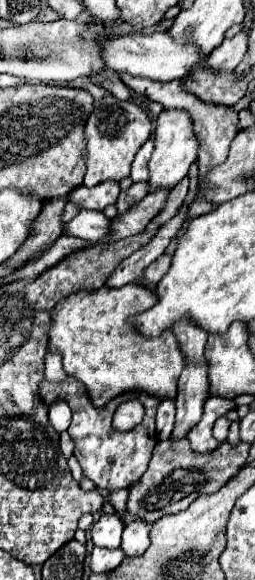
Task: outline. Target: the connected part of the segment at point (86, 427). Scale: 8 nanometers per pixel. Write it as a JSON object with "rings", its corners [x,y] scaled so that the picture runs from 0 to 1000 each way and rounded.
{"rings":[[[271,653],[239,664],[169,657],[153,674],[161,674],[161,684],[184,698],[200,698],[216,691],[216,684],[255,684],[255,691],[271,695],[271,702],[286,709],[286,729],[263,740],[263,747],[278,750],[278,757],[294,764],[294,788],[318,798],[333,822],[357,826],[388,843],[420,843],[420,847],[498,843],[529,826],[545,826],[576,812],[600,771],[616,764],[608,712],[616,712],[616,702],[631,695],[616,684],[561,678],[561,698],[569,698],[561,729],[506,747],[467,747],[435,736],[435,719],[443,719],[467,695],[451,695],[451,702],[396,702],[396,705],[365,702],[333,667],[310,657],[294,657],[286,664],[271,660]]]}

